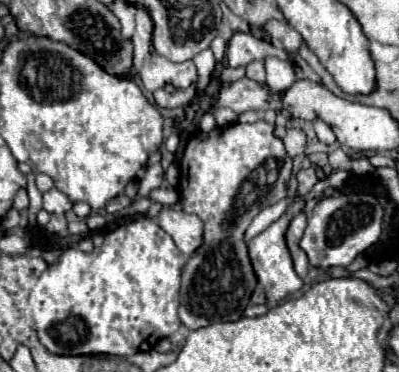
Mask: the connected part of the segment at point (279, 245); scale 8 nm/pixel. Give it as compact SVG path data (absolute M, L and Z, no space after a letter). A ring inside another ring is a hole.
M293 203L289 207L289 211L279 221L275 221L261 235L257 235L253 241L249 241L249 257L251 257L253 271L257 275L257 281L265 289L267 307L275 307L281 299L289 297L291 293L295 293L295 291L299 291L303 287L303 281L297 277L297 273L293 269L293 261L291 261L289 249L285 245L285 229L289 225L289 219L291 219L291 215L299 213L301 207L303 207L303 203Z

